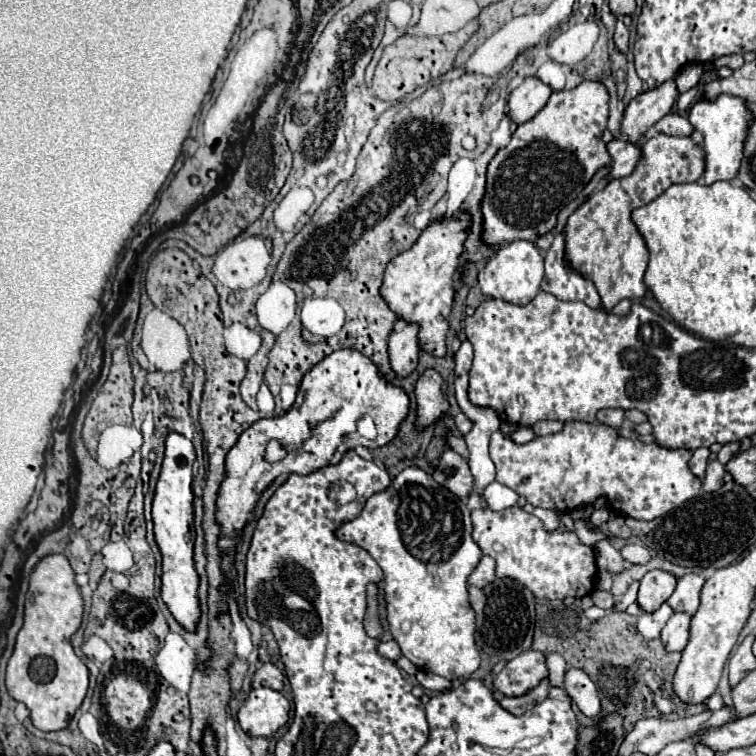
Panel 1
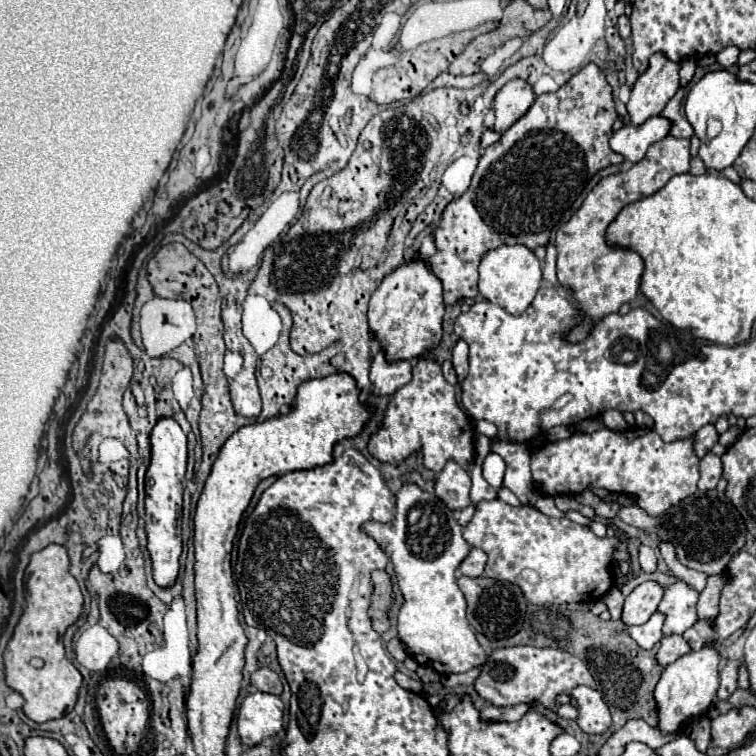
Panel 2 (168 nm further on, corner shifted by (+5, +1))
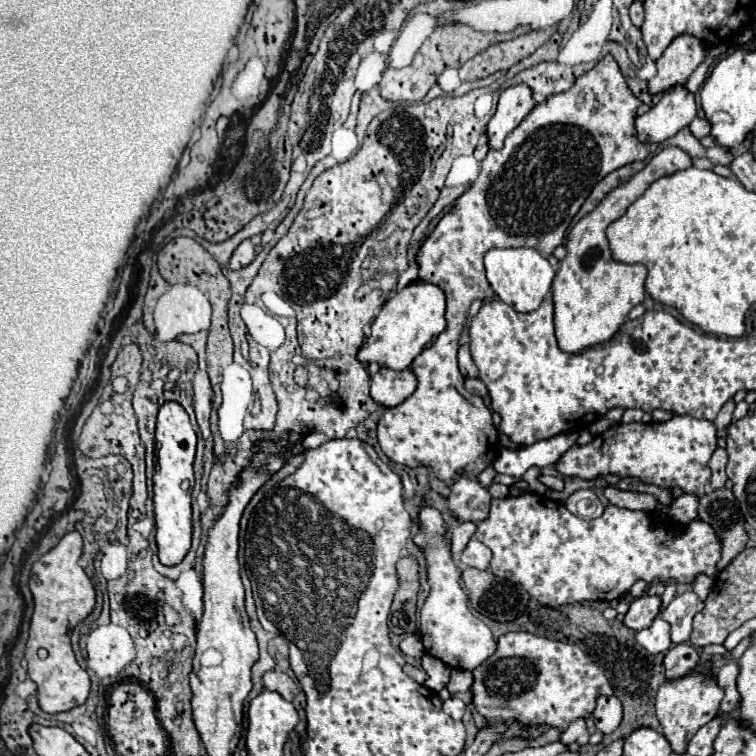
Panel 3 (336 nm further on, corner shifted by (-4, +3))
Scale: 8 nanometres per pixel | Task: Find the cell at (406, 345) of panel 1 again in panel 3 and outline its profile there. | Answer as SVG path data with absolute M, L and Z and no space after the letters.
M380 368L372 376L370 396L374 396L374 400L378 404L384 404L388 408L398 406L416 390L416 384L418 384L418 380L416 380L412 368L406 368L400 372L390 370L390 368Z

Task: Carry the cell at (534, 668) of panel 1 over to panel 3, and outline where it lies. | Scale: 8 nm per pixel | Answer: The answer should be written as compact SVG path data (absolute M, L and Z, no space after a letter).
M510 632L498 638L498 650L474 672L474 704L488 720L518 720L522 724L550 724L566 730L576 718L594 712L596 696L612 694L604 672L576 644L540 638L528 632Z

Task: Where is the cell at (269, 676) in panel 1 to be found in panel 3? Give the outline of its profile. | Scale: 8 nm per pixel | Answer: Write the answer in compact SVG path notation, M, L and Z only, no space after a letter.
M270 670L270 672L264 674L264 686L268 690L278 692L286 700L294 700L294 696L298 692L298 686L294 684L294 680L288 674L278 672L278 670Z

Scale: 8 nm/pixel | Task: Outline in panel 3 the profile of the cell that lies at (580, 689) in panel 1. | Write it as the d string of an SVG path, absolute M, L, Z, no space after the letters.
M598 696L592 716L596 728L602 734L612 734L622 722L622 704L616 696Z

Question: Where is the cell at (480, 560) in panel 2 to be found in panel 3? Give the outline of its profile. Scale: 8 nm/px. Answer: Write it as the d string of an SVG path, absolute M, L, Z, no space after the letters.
M472 538L466 546L466 550L462 552L462 566L472 566L472 568L478 568L478 570L486 570L488 564L490 564L490 558L492 558L492 552L488 546L484 546L482 542L478 542L476 538Z

